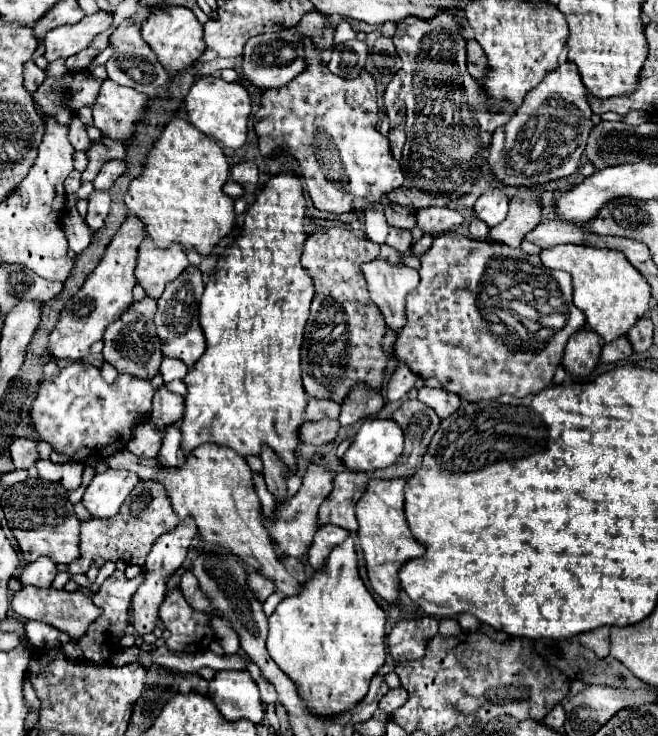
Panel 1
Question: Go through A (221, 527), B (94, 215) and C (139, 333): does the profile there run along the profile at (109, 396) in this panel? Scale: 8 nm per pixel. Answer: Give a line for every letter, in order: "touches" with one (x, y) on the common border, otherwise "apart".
A: touches (115, 453)
B: apart
C: touches (135, 375)

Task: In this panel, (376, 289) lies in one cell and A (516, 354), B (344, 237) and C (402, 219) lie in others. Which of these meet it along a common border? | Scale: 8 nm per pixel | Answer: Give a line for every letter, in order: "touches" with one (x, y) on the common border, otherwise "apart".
A: touches (405, 300)
B: touches (369, 292)
C: apart

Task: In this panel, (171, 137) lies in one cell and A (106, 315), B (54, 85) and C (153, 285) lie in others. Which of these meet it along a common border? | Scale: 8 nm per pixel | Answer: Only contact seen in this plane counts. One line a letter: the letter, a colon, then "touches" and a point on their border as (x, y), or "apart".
A: touches (139, 219)
B: apart
C: touches (167, 246)

